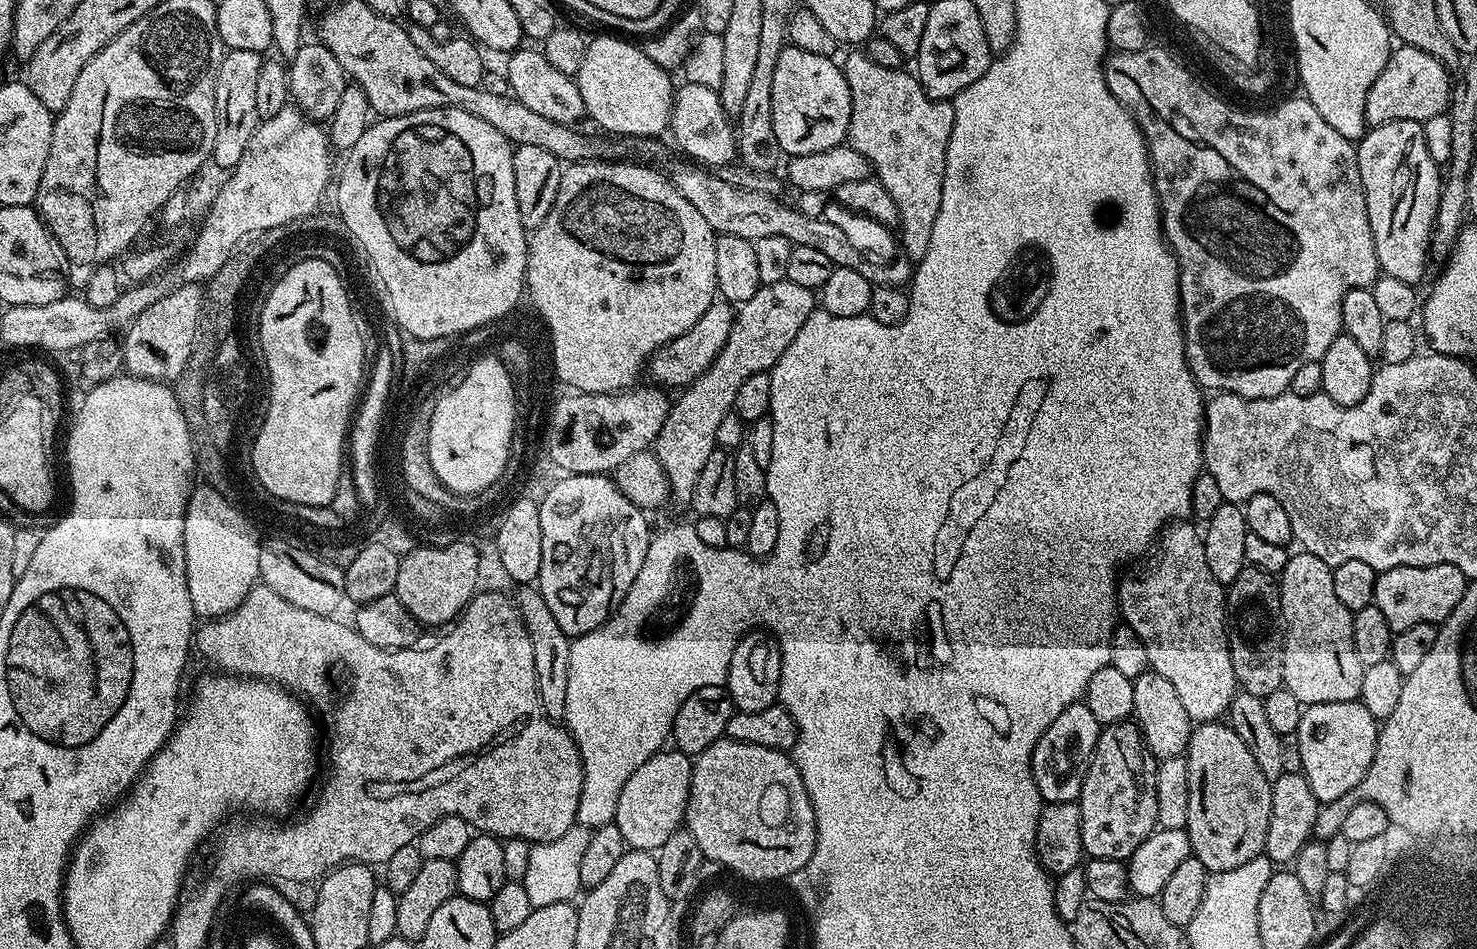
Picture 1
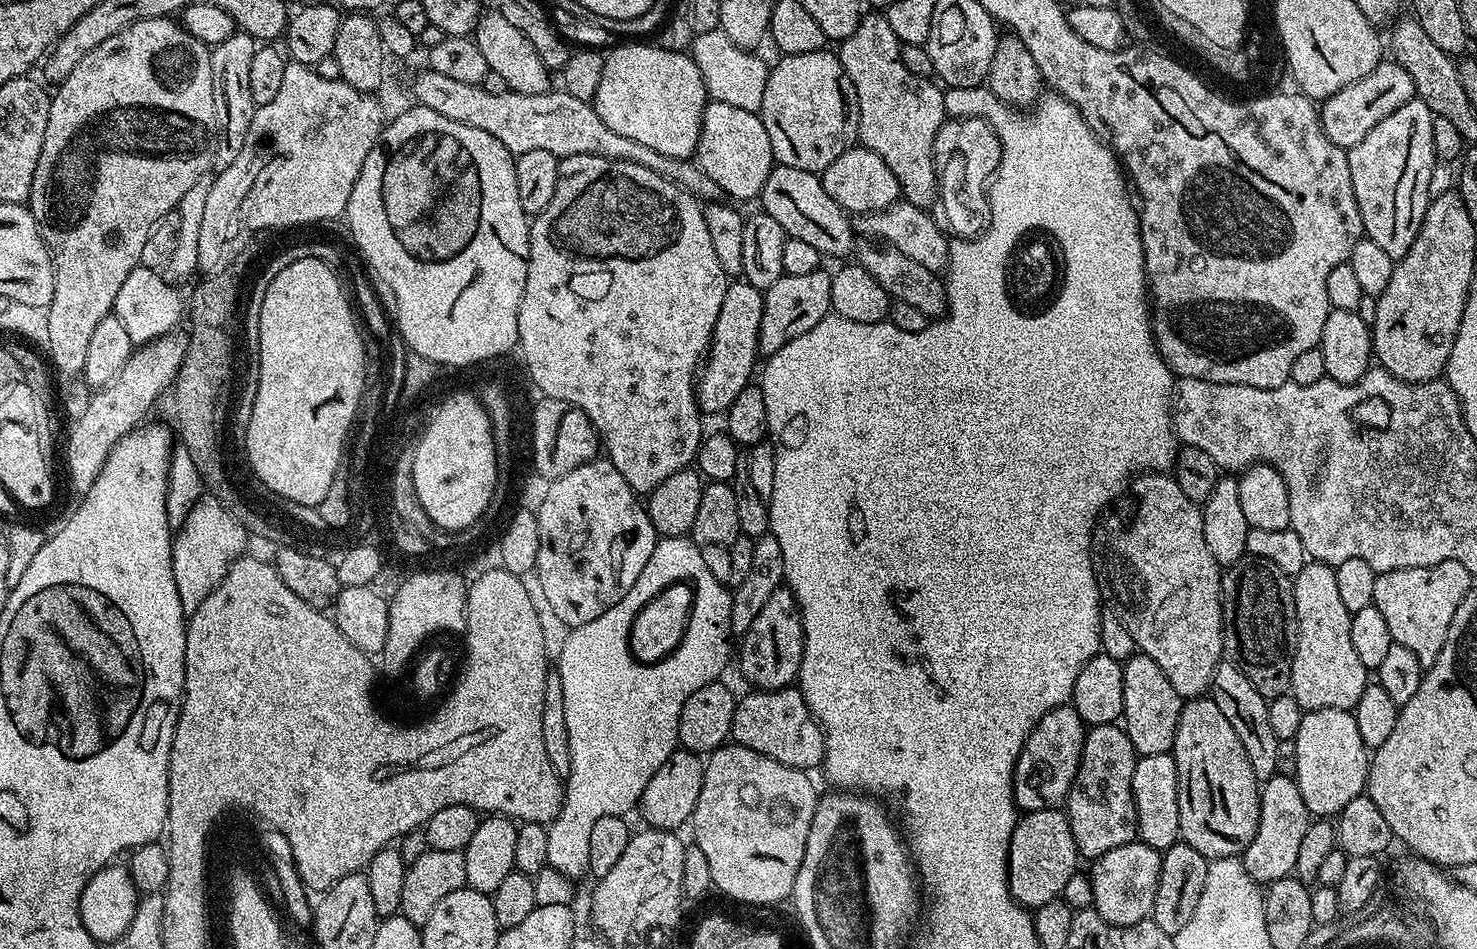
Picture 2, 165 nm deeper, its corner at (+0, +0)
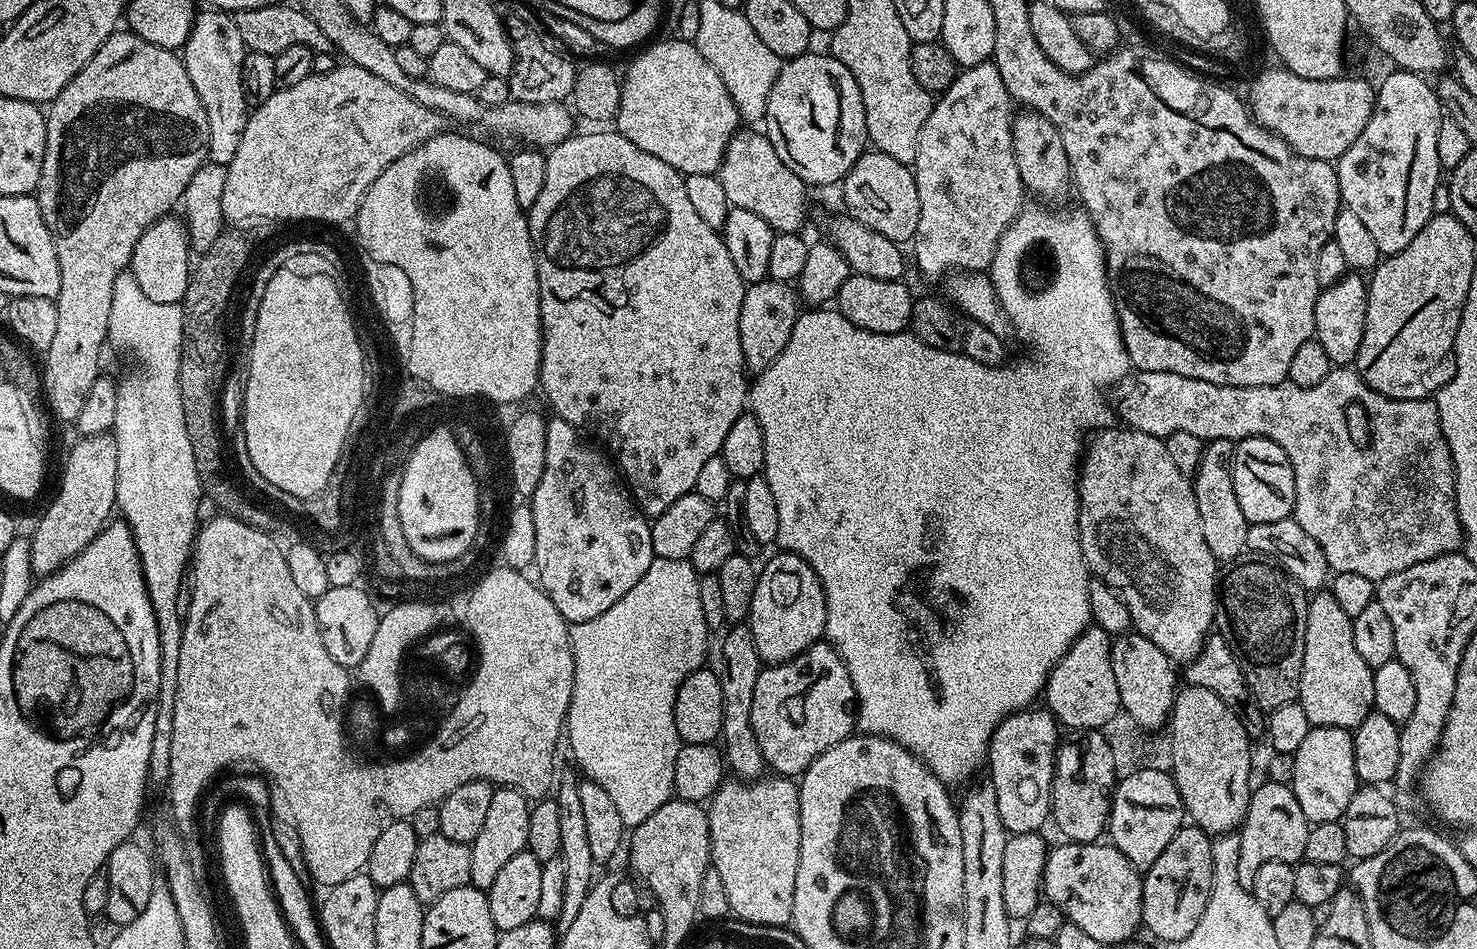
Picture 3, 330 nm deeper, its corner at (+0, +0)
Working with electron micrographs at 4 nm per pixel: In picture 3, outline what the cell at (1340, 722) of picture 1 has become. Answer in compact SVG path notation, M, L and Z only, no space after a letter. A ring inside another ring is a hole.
M1334 726L1309 727L1293 760L1294 776L1291 785L1298 798L1298 806L1302 806L1302 814L1306 814L1309 825L1343 821L1346 806L1350 806L1350 798L1354 798L1358 787L1354 770L1352 732L1347 728Z

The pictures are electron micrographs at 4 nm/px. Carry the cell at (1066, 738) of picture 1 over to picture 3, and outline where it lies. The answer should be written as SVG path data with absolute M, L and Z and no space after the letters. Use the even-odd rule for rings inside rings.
M1032 706L1007 716L992 736L986 768L987 771L992 771L990 779L994 786L994 794L998 794L998 814L1002 814L1002 822L1010 834L1040 832L1043 824L1049 823L1052 811L1052 775L1056 765L1056 750L1062 739L1062 732L1059 731L1061 732L1058 721L1051 712L1040 706Z

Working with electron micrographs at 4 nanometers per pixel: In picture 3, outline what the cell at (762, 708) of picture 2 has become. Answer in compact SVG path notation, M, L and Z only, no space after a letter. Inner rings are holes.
M827 642L812 644L805 652L798 654L794 658L790 658L781 664L769 664L761 667L758 674L758 683L754 685L754 702L750 705L750 726L754 726L754 738L758 738L758 748L762 750L764 755L764 763L769 769L772 768L773 773L779 774L784 778L799 778L804 775L804 771L813 764L820 755L826 750L830 750L838 742L842 742L847 736L853 735L854 729L857 727L856 714L858 708L856 703L856 691L852 685L850 674L846 670L846 666L842 662L839 652Z

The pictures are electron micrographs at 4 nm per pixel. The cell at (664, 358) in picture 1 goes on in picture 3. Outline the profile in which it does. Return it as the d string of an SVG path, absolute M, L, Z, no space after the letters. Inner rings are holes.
M765 278L745 287L742 314L738 314L738 334L742 338L744 366L749 373L765 372L770 362L774 362L774 358L778 358L778 354L786 350L786 342L790 342L790 334L801 311L802 304L798 299L797 289L792 284Z

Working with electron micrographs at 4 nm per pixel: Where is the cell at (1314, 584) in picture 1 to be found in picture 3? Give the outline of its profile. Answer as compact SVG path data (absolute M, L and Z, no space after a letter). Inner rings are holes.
M1317 591L1308 602L1298 697L1302 710L1306 710L1309 725L1349 730L1358 727L1374 710L1373 671L1354 647L1352 617L1338 606L1338 602L1334 602L1331 591Z

